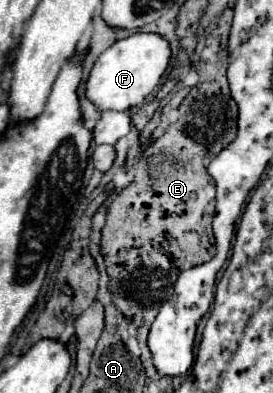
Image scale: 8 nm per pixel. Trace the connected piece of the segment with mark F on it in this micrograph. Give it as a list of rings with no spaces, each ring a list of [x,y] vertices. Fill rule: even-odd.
[[[133,33],[121,41],[115,41],[107,51],[103,51],[93,65],[87,85],[85,97],[99,111],[127,111],[141,103],[159,83],[171,59],[169,43],[155,33]]]

